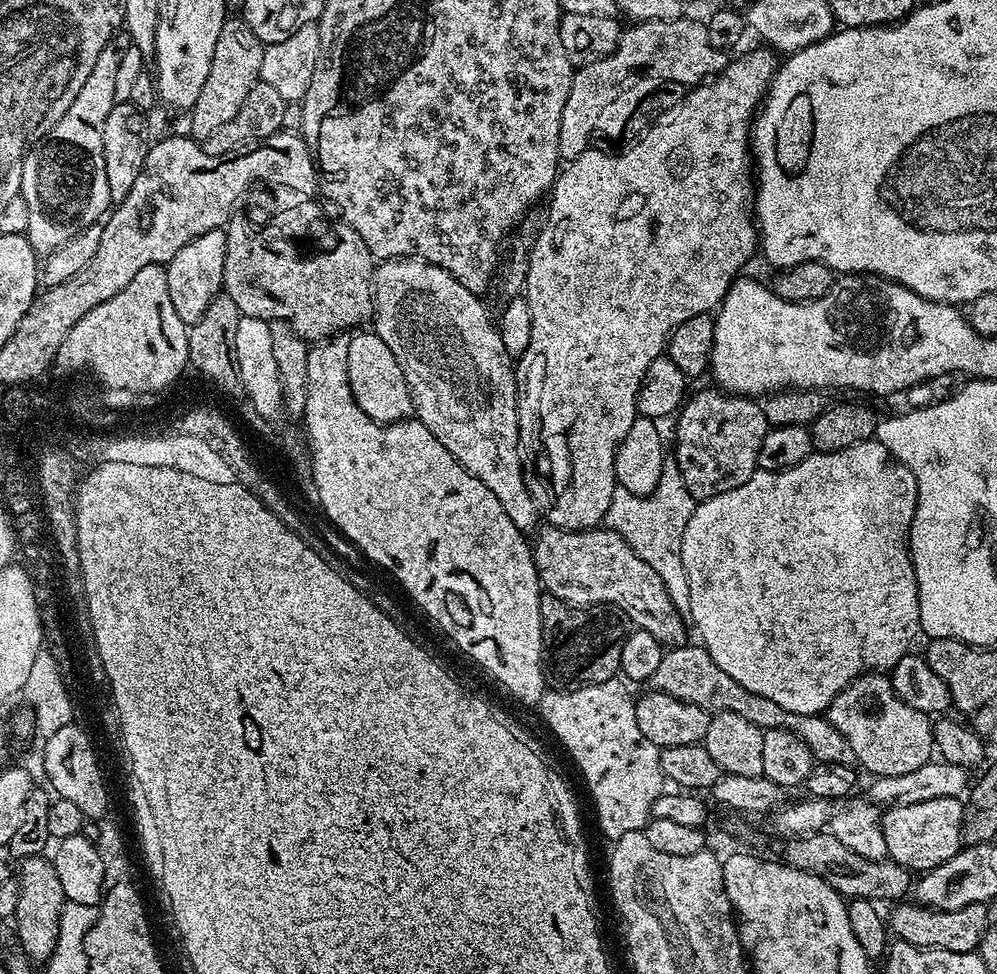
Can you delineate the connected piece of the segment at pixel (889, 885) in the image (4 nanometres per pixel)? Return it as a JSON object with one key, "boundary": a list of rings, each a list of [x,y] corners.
{"boundary":[[[821,830],[813,832],[811,836],[803,838],[792,838],[787,841],[784,848],[783,863],[791,868],[806,870],[818,878],[822,878],[831,886],[834,891],[839,892],[845,898],[855,898],[858,900],[892,900],[900,902],[909,895],[914,884],[914,876],[909,869],[896,864],[893,860],[867,860],[862,858],[862,854],[854,854],[854,850],[842,846],[838,838],[834,838],[831,830]]]}

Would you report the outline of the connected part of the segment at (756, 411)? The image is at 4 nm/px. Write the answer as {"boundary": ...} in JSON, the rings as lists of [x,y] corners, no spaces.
{"boundary":[[[711,387],[701,392],[693,391],[675,417],[674,459],[678,470],[682,470],[682,482],[686,482],[686,490],[690,490],[692,499],[697,502],[742,486],[742,482],[758,471],[758,450],[770,427],[763,407],[755,399],[734,396],[719,387]]]}

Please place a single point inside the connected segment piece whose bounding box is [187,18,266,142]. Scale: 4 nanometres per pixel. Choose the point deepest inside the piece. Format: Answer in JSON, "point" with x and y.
{"point":[235,69]}

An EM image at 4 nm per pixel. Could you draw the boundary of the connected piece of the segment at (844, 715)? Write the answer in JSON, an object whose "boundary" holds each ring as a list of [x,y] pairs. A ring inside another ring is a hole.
{"boundary":[[[869,672],[852,680],[834,698],[826,717],[830,723],[850,742],[850,746],[858,749],[858,764],[869,772],[869,777],[893,776],[894,774],[910,774],[910,770],[918,770],[918,766],[929,763],[934,756],[932,742],[933,721],[925,713],[906,706],[896,696],[892,681],[880,672]]]}

